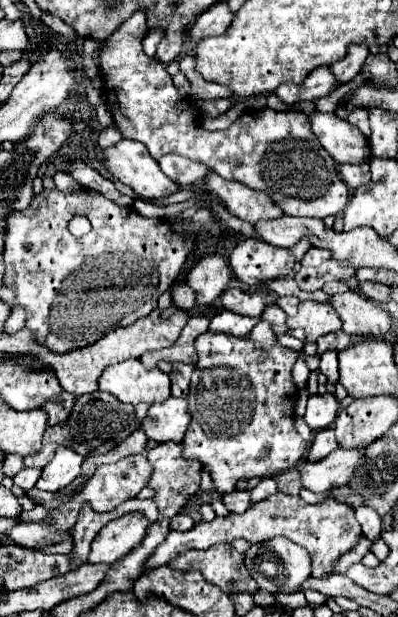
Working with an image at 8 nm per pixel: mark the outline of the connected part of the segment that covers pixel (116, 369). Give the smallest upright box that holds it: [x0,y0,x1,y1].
[99,359,171,405]

